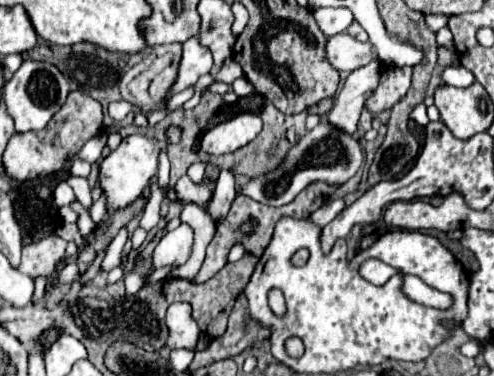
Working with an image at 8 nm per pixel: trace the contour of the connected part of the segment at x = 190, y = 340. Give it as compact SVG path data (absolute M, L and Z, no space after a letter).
M173 302L167 308L165 324L169 328L167 348L193 348L199 340L199 326L191 318L191 306L187 302Z

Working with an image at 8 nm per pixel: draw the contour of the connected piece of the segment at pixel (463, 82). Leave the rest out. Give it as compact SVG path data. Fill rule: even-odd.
M447 66L441 70L441 80L447 82L449 86L465 88L475 82L475 76L471 76L471 72L467 72L463 66Z

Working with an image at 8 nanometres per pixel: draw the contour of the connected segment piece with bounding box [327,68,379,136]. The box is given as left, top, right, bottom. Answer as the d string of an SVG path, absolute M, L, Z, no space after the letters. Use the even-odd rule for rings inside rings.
M357 68L355 72L351 72L333 108L327 114L329 124L351 136L357 130L357 122L359 122L359 114L363 110L365 98L375 90L377 78L379 78L377 70Z

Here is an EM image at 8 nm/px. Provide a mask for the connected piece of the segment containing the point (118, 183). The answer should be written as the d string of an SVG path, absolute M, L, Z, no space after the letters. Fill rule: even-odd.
M133 134L123 138L123 142L101 160L99 186L107 196L107 204L105 204L107 210L115 212L127 208L135 198L141 196L143 188L149 184L149 178L157 172L157 156L159 156L159 146L155 146L141 134Z

